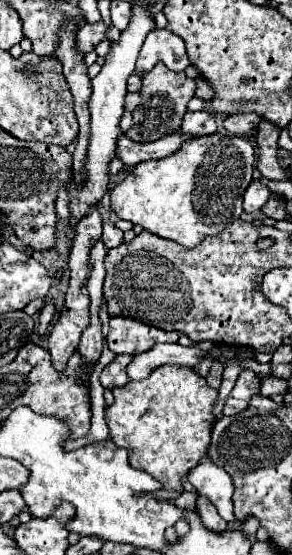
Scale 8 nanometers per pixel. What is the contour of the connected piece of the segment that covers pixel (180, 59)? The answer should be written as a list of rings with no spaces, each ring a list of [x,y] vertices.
[[[153,28],[139,52],[135,72],[147,72],[151,70],[157,62],[163,62],[169,70],[173,72],[183,72],[189,66],[187,52],[185,52],[185,42],[181,36],[173,34],[169,28]]]

